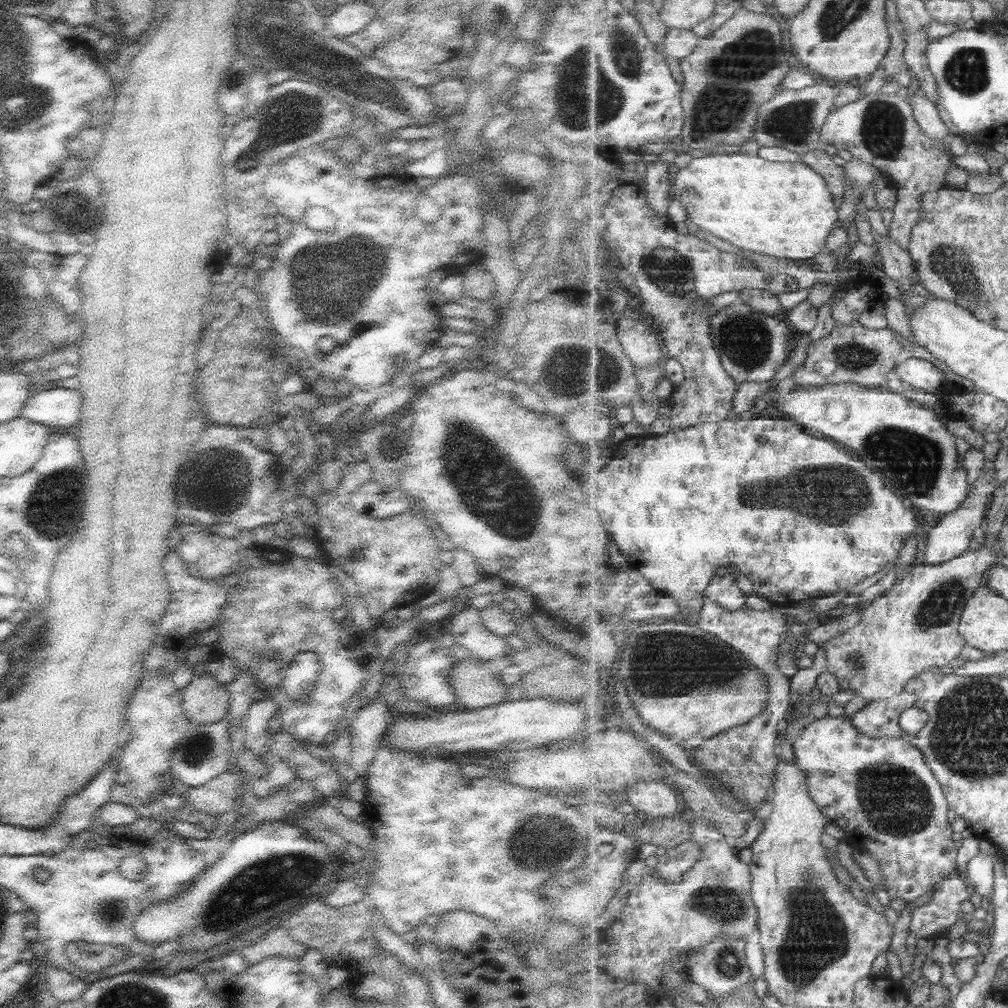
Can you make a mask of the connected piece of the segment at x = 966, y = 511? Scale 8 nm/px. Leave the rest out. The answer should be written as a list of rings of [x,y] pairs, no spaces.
[[[987,458],[983,471],[980,473],[980,478],[975,482],[975,486],[972,485],[969,499],[966,500],[964,506],[957,511],[938,518],[933,526],[929,528],[927,551],[921,559],[925,564],[942,564],[954,560],[958,556],[963,556],[968,550],[971,550],[970,546],[974,542],[974,532],[978,528],[982,528],[984,522],[987,522],[991,501],[998,491],[997,476],[999,476],[999,468],[996,460],[991,461]]]

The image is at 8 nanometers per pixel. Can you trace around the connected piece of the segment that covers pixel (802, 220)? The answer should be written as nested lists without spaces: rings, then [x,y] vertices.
[[[744,152],[738,153],[721,153],[714,155],[706,155],[704,157],[696,157],[690,166],[683,169],[677,169],[673,175],[675,197],[680,199],[683,208],[688,212],[689,219],[697,224],[703,232],[713,234],[728,243],[735,245],[738,249],[752,250],[754,252],[788,259],[792,261],[806,261],[818,256],[820,252],[826,251],[828,246],[828,238],[832,234],[832,230],[836,228],[838,219],[841,218],[841,212],[836,206],[836,198],[832,194],[829,182],[814,168],[802,162],[770,162],[762,158],[759,154],[749,154]]]

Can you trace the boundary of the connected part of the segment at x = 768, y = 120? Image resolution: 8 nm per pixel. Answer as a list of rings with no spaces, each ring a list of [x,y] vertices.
[[[818,82],[804,90],[784,90],[760,107],[755,140],[762,146],[780,145],[798,154],[824,148],[822,131],[834,112],[836,96],[841,85]]]

